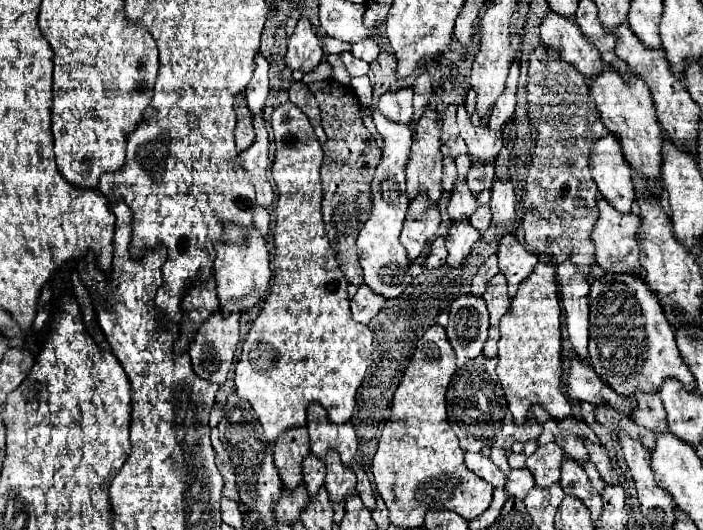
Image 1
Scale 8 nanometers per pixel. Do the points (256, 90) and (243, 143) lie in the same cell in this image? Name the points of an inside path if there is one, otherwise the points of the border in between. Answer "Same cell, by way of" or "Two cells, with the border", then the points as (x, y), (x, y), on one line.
Two cells, with the border (244, 93), (249, 110), (251, 110), (252, 115)

